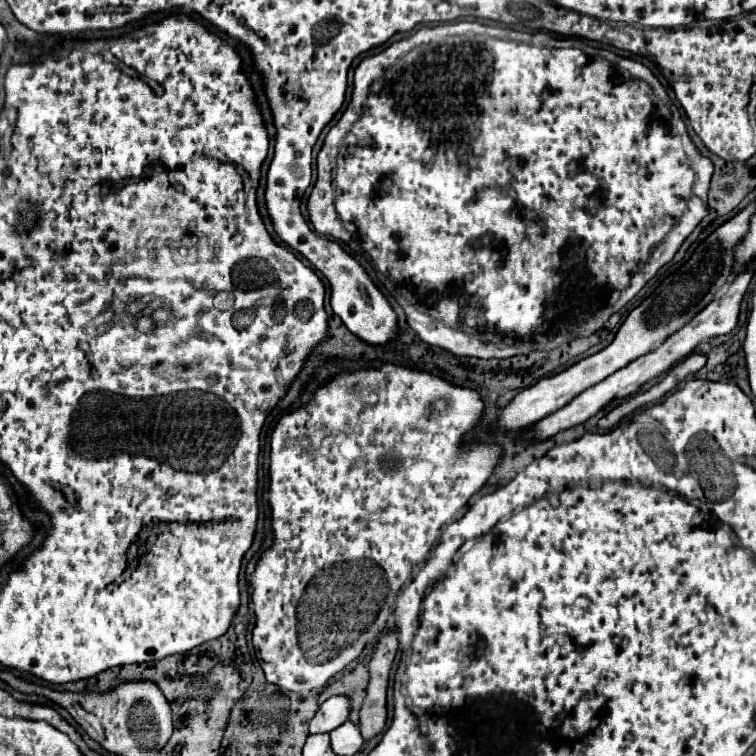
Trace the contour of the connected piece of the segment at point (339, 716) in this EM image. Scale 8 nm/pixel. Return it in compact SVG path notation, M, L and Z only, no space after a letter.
M346 697L326 699L310 721L310 733L330 733L332 729L340 727L344 721L348 721L348 707L350 701Z

